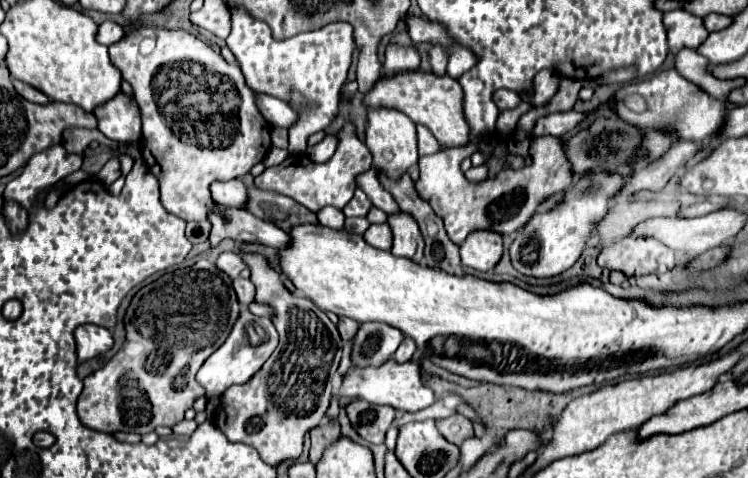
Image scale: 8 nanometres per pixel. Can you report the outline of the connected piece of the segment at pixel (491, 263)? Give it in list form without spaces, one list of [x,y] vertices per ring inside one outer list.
[[[475,231],[461,245],[461,263],[475,271],[491,271],[503,255],[503,239],[493,231]]]

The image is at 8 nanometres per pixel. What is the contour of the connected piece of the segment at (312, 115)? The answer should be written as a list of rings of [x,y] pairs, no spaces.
[[[231,9],[231,35],[227,47],[237,57],[245,83],[257,93],[275,95],[289,101],[299,115],[299,123],[289,129],[289,153],[303,153],[309,135],[323,131],[337,115],[341,87],[347,79],[351,53],[355,49],[353,27],[349,23],[329,23],[311,33],[299,33],[291,39],[275,41],[271,29],[251,17],[245,9]]]

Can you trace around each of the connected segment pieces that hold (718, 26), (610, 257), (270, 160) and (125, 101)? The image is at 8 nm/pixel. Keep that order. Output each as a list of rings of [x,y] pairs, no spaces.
[[[709,13],[707,17],[703,17],[703,23],[707,25],[707,31],[721,31],[727,25],[731,25],[731,17],[727,15],[719,15],[719,13]]]
[[[627,237],[615,243],[613,247],[603,249],[597,257],[597,263],[609,271],[621,271],[627,277],[639,277],[639,275],[649,275],[649,273],[661,275],[675,267],[675,255],[671,249],[655,241],[655,237]]]
[[[271,147],[269,150],[269,155],[265,157],[263,163],[265,167],[271,167],[271,165],[279,165],[279,163],[284,161],[288,156],[289,153],[286,149]]]
[[[119,93],[95,109],[97,129],[111,141],[119,143],[137,143],[141,139],[141,113],[139,105],[127,93]]]

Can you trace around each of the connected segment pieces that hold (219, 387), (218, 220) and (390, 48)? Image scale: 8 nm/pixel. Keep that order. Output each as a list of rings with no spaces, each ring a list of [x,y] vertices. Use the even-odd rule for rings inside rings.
[[[241,309],[241,315],[227,341],[211,357],[207,357],[197,373],[197,381],[207,389],[207,397],[219,397],[231,385],[243,385],[247,379],[251,379],[277,347],[277,339],[277,331],[269,319],[257,319],[249,309]]]
[[[215,203],[209,213],[209,221],[211,221],[209,241],[213,247],[223,239],[263,243],[275,249],[283,249],[289,243],[285,231],[267,221],[259,221],[259,217],[253,217],[243,209],[227,209],[225,205]]]
[[[389,43],[387,45],[387,61],[385,61],[385,73],[397,73],[397,71],[409,71],[409,69],[419,69],[421,63],[421,55],[415,47],[403,47],[403,45],[395,45]]]

